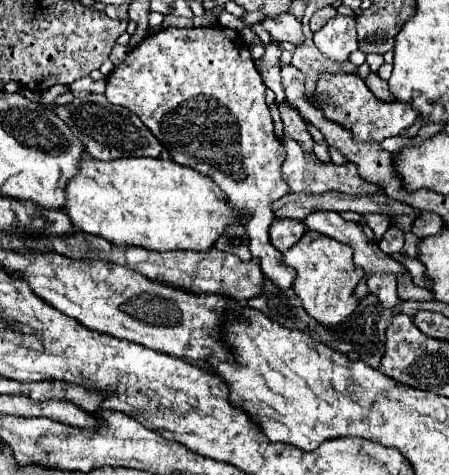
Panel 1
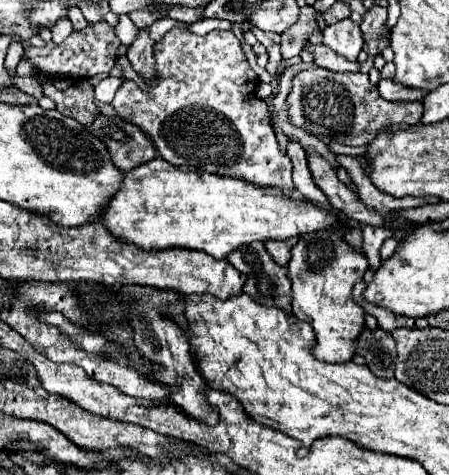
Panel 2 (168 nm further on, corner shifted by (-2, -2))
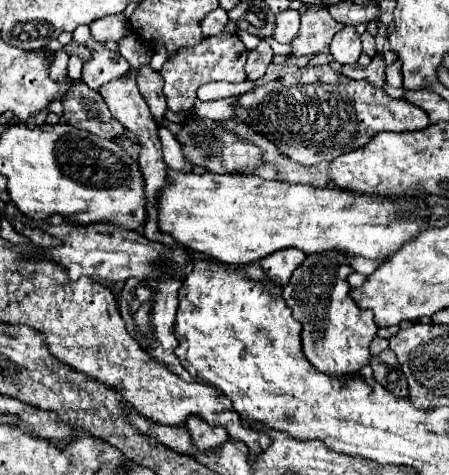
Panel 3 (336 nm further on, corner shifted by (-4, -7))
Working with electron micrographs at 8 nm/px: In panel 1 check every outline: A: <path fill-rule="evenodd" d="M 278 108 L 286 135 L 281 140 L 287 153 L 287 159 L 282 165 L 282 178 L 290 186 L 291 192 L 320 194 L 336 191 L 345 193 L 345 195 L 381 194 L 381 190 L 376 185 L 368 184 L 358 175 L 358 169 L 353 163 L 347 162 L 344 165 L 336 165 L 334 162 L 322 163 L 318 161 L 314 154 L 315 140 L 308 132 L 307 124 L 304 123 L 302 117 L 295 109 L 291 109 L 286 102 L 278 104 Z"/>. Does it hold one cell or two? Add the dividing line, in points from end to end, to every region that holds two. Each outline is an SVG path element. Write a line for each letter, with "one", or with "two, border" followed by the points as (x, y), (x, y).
A: two, border (286, 136), (293, 138), (307, 152), (313, 154)

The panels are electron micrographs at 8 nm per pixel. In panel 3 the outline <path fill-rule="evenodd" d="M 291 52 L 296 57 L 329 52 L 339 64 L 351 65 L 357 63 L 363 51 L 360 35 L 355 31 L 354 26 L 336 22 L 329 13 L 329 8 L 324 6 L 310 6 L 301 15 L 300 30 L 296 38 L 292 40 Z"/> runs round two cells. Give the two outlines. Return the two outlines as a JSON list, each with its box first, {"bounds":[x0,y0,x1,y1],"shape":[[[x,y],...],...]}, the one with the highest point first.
[{"bounds":[291,6,345,57],"shape":[[[310,6],[301,15],[300,30],[292,40],[291,52],[296,57],[328,52],[336,32],[345,24],[336,22],[324,6]]]},{"bounds":[329,25,362,65],"shape":[[[344,25],[342,30],[336,32],[329,45],[329,54],[334,60],[342,65],[357,63],[362,51],[360,35],[355,31],[354,26]]]}]

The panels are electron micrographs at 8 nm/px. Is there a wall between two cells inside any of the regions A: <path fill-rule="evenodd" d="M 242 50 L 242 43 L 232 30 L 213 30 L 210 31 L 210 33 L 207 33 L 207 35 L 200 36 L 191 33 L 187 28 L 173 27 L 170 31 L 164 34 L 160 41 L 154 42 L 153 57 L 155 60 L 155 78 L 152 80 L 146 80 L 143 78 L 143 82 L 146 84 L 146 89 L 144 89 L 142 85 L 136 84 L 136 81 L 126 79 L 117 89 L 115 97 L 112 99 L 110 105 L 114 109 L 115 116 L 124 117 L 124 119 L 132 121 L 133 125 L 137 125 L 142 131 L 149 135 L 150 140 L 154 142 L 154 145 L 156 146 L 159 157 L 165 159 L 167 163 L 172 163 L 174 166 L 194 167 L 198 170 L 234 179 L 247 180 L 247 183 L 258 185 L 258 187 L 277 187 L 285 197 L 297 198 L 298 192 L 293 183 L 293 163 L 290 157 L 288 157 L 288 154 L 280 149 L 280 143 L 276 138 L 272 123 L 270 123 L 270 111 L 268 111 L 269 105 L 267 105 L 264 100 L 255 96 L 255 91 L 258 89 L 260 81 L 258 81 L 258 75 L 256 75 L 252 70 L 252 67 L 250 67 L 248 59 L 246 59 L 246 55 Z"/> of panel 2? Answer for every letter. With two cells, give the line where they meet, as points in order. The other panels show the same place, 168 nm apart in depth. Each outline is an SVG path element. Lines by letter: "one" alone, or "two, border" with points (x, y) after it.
A: one

